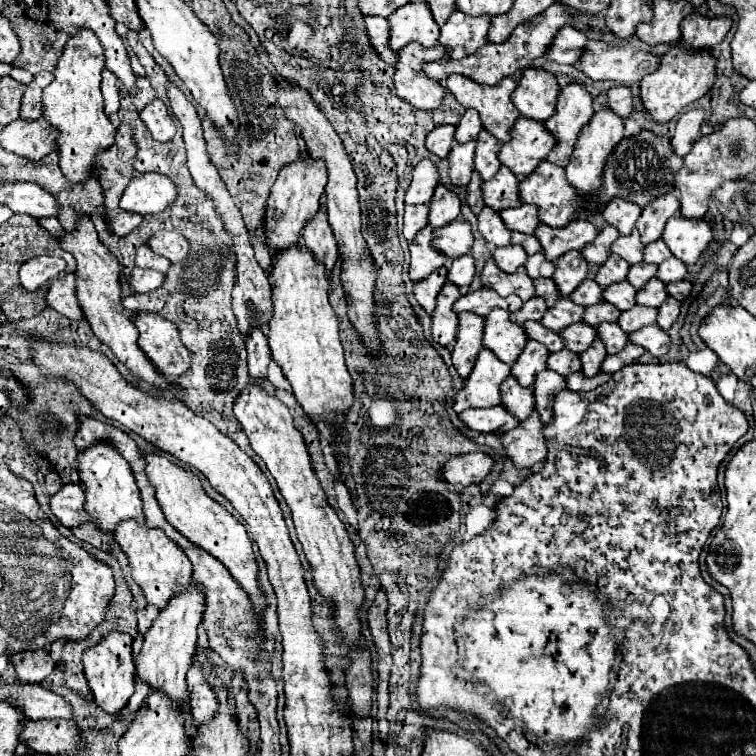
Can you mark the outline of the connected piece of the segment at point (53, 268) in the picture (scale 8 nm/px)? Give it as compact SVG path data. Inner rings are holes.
M35 257L21 267L21 285L25 285L25 289L39 289L57 273L63 273L63 269L65 261L59 257Z

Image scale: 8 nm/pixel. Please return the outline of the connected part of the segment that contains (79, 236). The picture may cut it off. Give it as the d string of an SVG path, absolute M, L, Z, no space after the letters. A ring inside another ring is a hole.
M81 217L81 221L77 221L77 229L73 233L59 235L57 241L61 243L61 249L69 251L77 261L77 267L75 267L77 301L79 301L79 307L83 309L85 319L89 321L93 333L97 335L97 339L103 341L119 357L119 361L125 363L125 367L129 367L137 377L161 387L163 391L173 393L169 381L151 365L151 361L147 361L145 353L141 353L141 349L137 345L139 331L135 329L133 321L119 311L119 307L121 307L121 285L119 285L121 267L119 267L117 257L99 241L91 219Z

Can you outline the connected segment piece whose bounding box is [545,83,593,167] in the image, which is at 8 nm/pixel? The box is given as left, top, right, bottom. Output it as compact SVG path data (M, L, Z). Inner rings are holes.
M577 83L567 85L559 93L557 111L553 113L553 117L545 121L545 129L553 133L553 137L557 139L557 145L553 151L549 151L549 157L545 157L545 161L549 159L551 163L557 163L561 167L569 163L573 145L581 129L589 123L589 117L593 117L591 105L593 105L591 95Z

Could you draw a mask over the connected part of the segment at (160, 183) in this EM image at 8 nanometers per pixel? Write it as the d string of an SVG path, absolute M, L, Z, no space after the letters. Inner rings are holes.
M143 173L131 179L119 207L139 215L159 213L167 209L177 197L177 185L161 173Z

